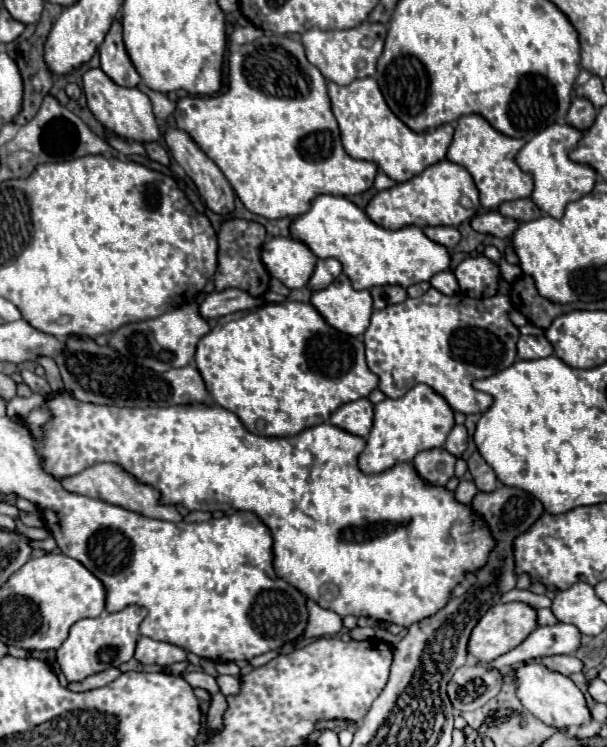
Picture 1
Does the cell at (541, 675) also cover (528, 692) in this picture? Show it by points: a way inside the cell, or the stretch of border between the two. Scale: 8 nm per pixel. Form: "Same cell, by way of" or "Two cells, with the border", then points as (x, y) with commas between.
Same cell, by way of (530, 677)

